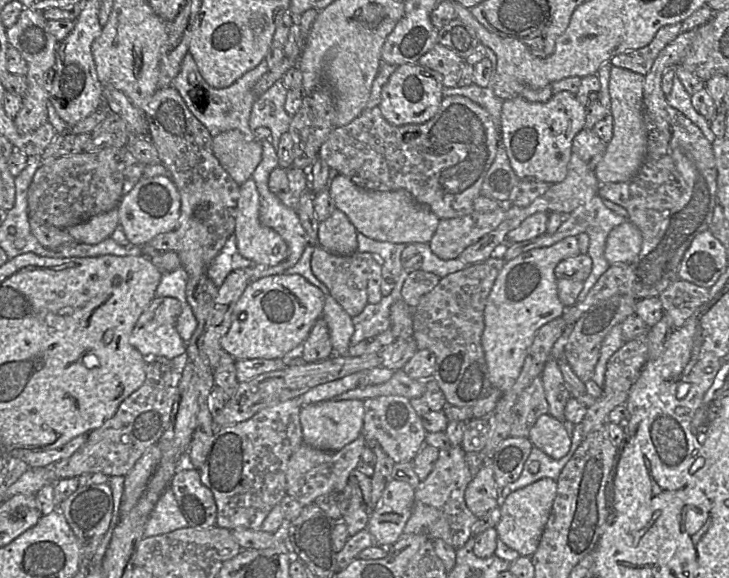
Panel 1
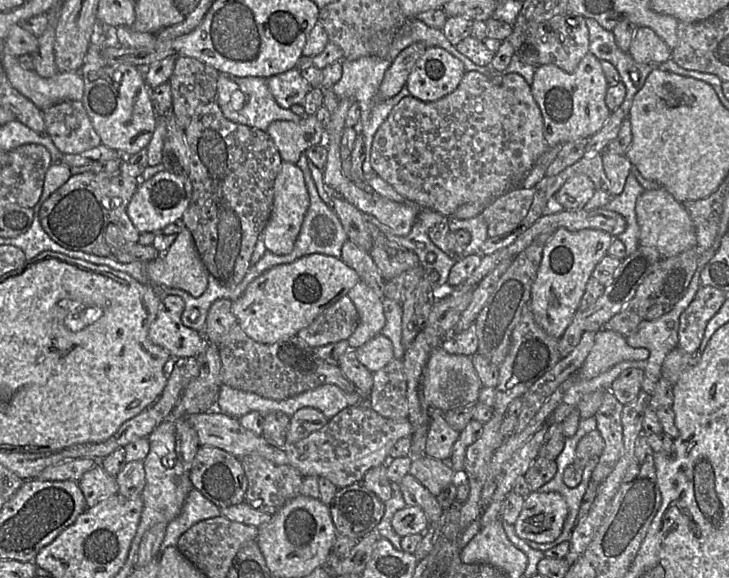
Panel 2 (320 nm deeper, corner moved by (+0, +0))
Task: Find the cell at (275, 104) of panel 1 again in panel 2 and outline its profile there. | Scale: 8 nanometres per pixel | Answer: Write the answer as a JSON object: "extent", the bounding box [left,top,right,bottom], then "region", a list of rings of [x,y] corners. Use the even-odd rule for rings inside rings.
{"extent":[266,66,312,109],"region":[[[296,66],[266,78],[266,83],[278,105],[284,109],[294,104],[304,105],[304,98],[312,87]]]}

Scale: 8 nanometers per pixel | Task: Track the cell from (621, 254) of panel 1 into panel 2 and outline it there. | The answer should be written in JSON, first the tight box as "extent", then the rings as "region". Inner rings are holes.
{"extent":[635,189,697,259],"region":[[[665,189],[646,190],[637,199],[635,206],[639,226],[639,244],[655,248],[663,259],[677,256],[697,243],[695,226],[682,203]]]}

